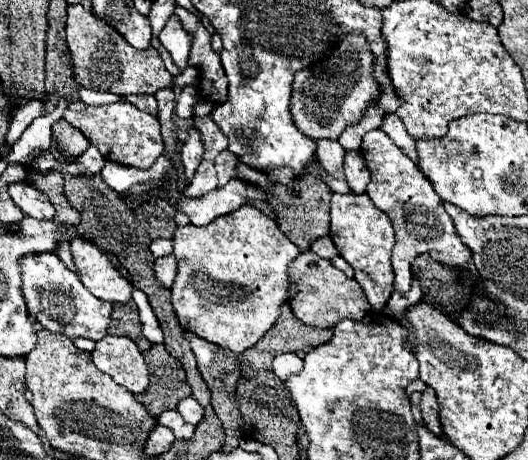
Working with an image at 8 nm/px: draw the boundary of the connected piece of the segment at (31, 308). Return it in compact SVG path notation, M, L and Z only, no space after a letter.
M33 253L23 255L19 259L19 267L23 271L23 297L27 303L27 311L35 321L43 325L43 329L51 333L61 333L71 339L85 337L85 339L103 339L109 327L111 303L97 299L91 295L81 279L69 271L55 253Z

